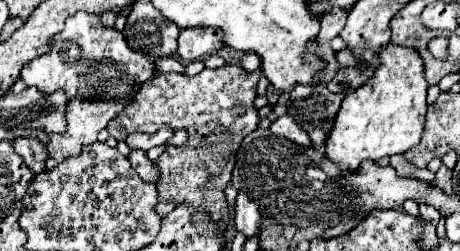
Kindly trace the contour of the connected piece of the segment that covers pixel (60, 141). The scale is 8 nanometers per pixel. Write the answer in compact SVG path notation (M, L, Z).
M75 97L67 105L67 131L63 135L51 135L47 145L49 157L53 157L57 163L67 157L77 157L85 145L97 141L99 131L105 129L107 123L117 117L131 101L133 97L129 97L129 101L91 103L85 101L85 97Z

